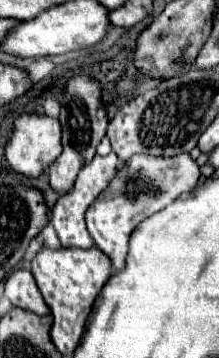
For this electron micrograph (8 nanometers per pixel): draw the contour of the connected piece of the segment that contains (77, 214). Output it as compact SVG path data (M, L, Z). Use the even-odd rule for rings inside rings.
M109 153L105 157L95 155L93 161L89 161L79 171L73 189L57 199L55 207L51 209L51 223L57 231L63 247L83 247L83 249L93 247L93 239L89 237L89 233L85 229L85 209L89 209L89 205L99 197L101 189L105 189L105 185L109 183L109 177L113 177L113 173L117 171L117 165L119 165L119 157L115 153Z

